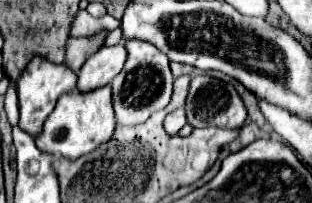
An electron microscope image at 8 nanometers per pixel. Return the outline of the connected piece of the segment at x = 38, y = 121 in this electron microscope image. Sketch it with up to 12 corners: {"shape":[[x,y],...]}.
{"shape":[[32,57],[16,81],[20,127],[42,131],[58,97],[76,89],[64,63]]}

